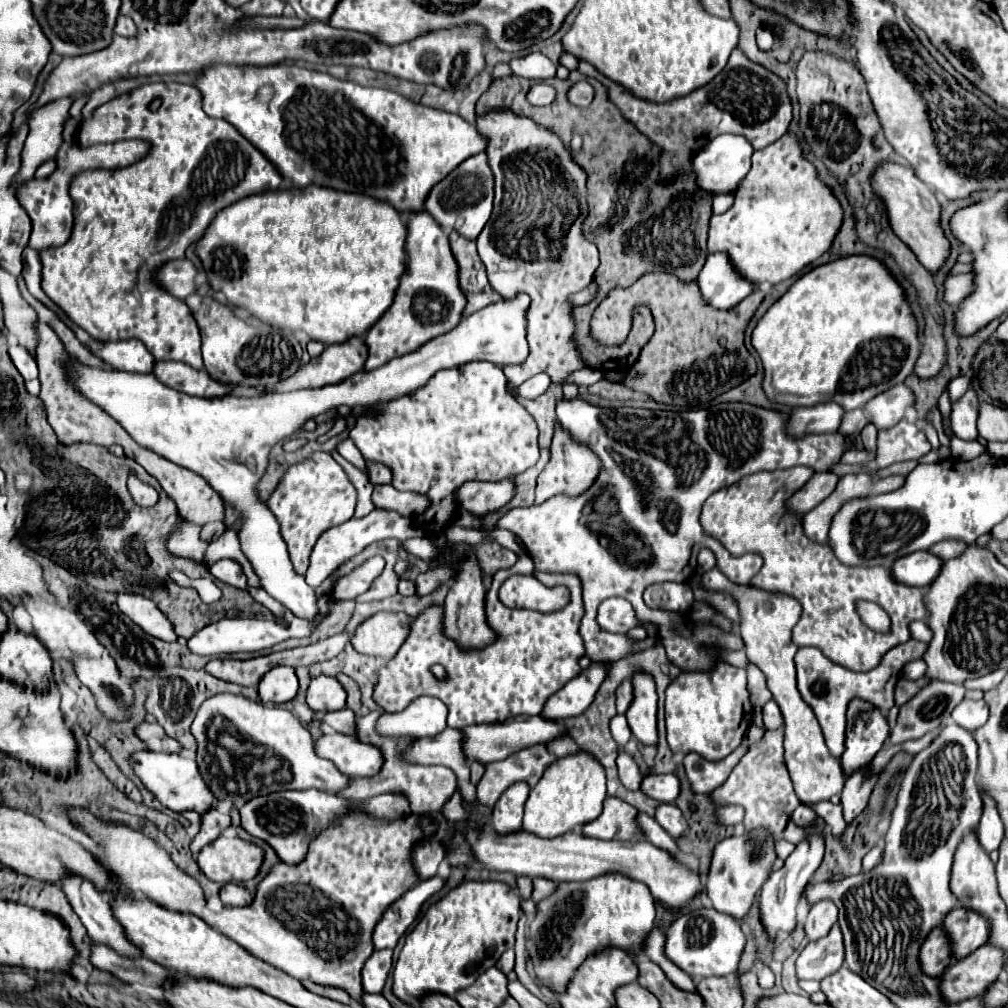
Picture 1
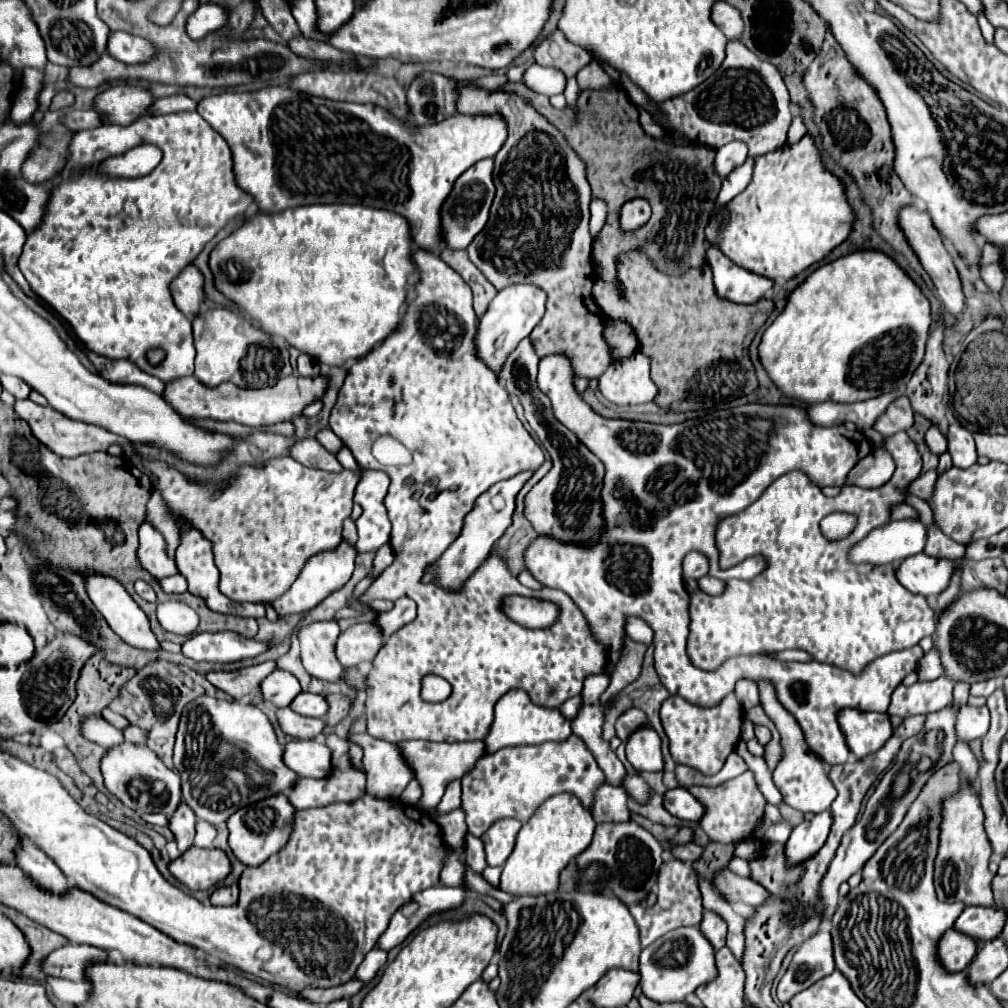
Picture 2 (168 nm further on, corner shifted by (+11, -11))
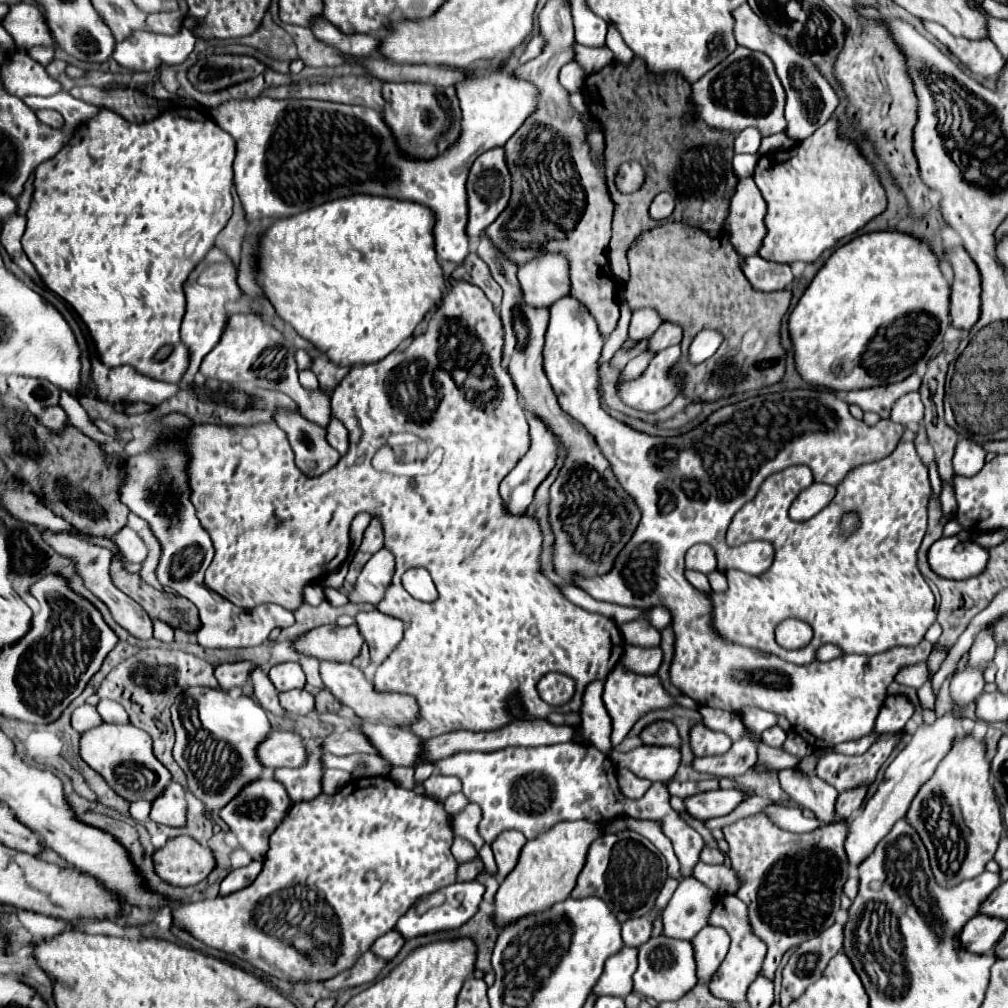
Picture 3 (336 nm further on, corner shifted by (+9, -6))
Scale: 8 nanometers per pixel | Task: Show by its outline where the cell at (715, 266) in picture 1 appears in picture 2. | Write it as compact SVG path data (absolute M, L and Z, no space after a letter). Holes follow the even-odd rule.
M710 247L706 251L706 261L710 261L718 295L734 303L756 303L758 299L766 297L774 287L772 279L738 267L716 247Z

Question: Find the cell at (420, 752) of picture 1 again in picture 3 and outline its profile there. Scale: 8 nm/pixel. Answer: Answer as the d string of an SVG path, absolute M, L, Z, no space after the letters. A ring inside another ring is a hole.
M344 730L344 732L332 732L322 740L324 752L336 754L336 756L348 756L348 754L376 754L372 742L360 734L360 730Z

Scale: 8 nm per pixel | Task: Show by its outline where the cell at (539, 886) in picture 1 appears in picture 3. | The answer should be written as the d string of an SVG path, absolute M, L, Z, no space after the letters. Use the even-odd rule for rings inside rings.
M476 856L474 860L468 860L468 862L460 862L458 864L458 880L476 880L480 876L480 872L484 870L480 858Z

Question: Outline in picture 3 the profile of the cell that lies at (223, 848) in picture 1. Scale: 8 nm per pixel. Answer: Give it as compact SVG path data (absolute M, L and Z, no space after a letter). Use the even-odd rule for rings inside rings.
M178 836L178 838L168 840L168 844L164 848L156 850L154 866L156 866L156 874L162 880L166 880L174 886L194 886L194 884L200 884L216 868L216 858L208 846L198 844L190 836Z

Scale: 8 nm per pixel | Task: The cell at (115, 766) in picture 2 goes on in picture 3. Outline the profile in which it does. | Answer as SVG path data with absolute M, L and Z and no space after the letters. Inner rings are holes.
M102 724L98 728L88 730L86 734L82 734L80 740L80 756L90 768L104 776L108 786L118 796L128 802L154 802L160 794L164 794L164 786L172 782L172 774L168 772L168 768L164 768L152 754L150 736L132 724Z

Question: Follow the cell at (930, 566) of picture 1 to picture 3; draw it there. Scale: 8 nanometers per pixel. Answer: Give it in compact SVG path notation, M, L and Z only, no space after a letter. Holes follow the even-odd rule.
M956 536L940 538L930 546L928 552L928 564L932 572L948 580L964 580L980 574L986 566L986 560L988 560L986 548L970 540L966 542L960 540L958 544Z

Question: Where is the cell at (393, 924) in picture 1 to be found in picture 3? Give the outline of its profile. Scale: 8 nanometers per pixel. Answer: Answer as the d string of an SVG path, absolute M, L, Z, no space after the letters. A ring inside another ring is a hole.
M474 880L474 882L456 882L438 891L446 898L442 906L434 906L424 914L408 910L408 914L404 914L398 920L394 930L404 938L414 938L424 932L458 928L476 914L484 894L484 886L478 880Z

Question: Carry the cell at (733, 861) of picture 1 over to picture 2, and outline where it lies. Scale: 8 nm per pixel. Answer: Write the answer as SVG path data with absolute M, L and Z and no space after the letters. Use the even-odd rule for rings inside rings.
M704 911L702 923L700 923L700 933L706 935L706 939L710 941L714 951L718 951L726 945L726 921L718 919L718 915L714 915L712 911Z

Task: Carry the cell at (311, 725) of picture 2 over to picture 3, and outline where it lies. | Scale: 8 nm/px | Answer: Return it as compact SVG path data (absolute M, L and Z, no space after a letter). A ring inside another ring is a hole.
M260 666L256 670L252 670L252 684L254 684L254 694L264 710L272 712L278 718L288 718L288 714L284 714L284 708L280 706L274 684L268 680L268 674Z

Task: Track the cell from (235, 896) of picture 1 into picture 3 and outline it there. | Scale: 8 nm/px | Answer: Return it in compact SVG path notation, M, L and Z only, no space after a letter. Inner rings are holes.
M252 862L244 868L232 870L220 884L220 896L228 896L232 892L238 892L238 890L250 886L250 882L258 876L260 870L262 870L262 862Z

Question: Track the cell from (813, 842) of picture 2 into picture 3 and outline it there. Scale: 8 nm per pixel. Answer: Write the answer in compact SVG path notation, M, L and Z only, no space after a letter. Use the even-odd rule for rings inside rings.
M866 786L842 792L842 794L838 796L838 800L836 800L836 816L840 816L840 818L850 818L852 812L860 808L864 796L866 796Z

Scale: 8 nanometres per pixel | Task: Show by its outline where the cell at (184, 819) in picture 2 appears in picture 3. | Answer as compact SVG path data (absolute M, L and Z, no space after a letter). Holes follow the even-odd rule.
M170 782L164 794L152 802L150 818L158 824L184 828L186 808L186 790L178 782Z

